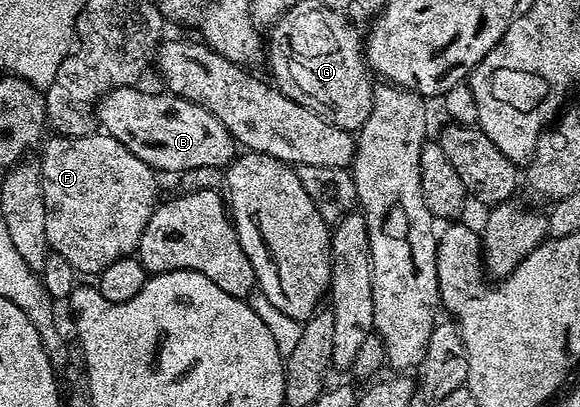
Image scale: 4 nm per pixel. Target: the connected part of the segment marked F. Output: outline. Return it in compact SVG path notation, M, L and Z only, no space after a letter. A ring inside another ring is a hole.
M105 133L81 135L75 139L69 137L50 137L50 140L46 143L46 148L42 151L40 166L42 168L42 197L44 199L44 229L46 230L46 241L49 250L53 254L64 257L64 261L68 261L68 265L72 265L75 272L82 274L83 271L84 274L94 277L97 276L99 271L102 271L108 265L112 265L112 261L120 261L121 259L133 256L137 252L140 237L152 217L154 208L160 202L160 196L158 196L159 176L153 167L150 167L144 161L140 161L140 157L136 157L136 153L132 153L123 143L116 141L116 137Z

